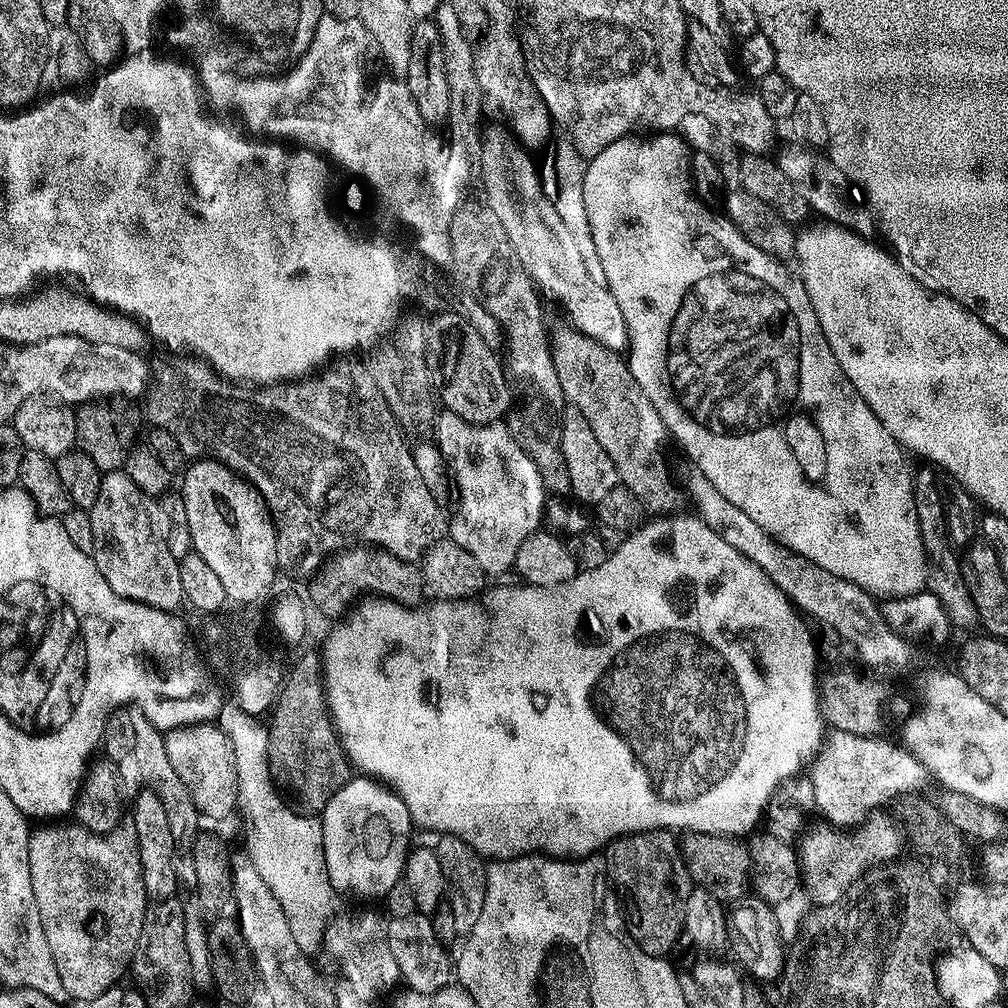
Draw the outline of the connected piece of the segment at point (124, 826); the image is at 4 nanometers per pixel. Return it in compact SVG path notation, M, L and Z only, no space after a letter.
M52 822L37 827L40 829L29 835L30 886L34 890L42 930L46 930L50 954L54 954L54 966L58 966L58 978L62 978L64 996L87 1002L117 987L121 983L120 975L129 971L150 901L146 886L142 886L136 827L131 822L121 822L112 832L103 834L88 832L76 822L64 823L68 822Z

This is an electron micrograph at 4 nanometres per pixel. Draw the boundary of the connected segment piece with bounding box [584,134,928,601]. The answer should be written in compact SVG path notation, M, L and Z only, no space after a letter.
M679 134L623 136L597 156L591 157L587 166L584 201L588 207L594 246L598 246L598 258L602 262L604 283L614 294L614 302L618 302L618 310L622 310L622 318L628 327L632 357L628 356L626 363L642 394L646 394L654 410L658 410L667 435L671 439L673 436L684 447L694 467L714 482L714 490L719 490L729 502L734 502L734 506L738 506L750 522L758 522L766 534L773 536L782 546L802 554L802 558L814 562L814 566L822 566L822 570L846 582L854 582L854 586L881 601L898 600L925 591L928 563L924 557L916 503L912 497L914 482L904 466L906 453L898 441L890 438L890 430L874 418L874 410L866 406L862 394L854 390L850 378L846 378L842 366L836 363L834 350L830 350L830 342L826 342L826 334L822 334L818 314L814 314L814 306L810 306L810 294L806 294L799 275L793 269L791 272L787 263L772 260L770 254L762 254L754 242L746 242L731 220L700 203L693 195L690 191L690 149Z

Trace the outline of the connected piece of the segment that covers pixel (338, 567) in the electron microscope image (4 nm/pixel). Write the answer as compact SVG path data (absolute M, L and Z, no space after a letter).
M355 546L337 553L331 557L328 565L311 577L311 580L311 603L316 608L320 607L328 616L342 615L363 592L376 592L372 594L379 594L405 606L416 606L421 603L421 569L415 563L399 560L383 549L372 546Z

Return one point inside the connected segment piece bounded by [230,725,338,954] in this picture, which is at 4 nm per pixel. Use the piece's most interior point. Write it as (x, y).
(285, 846)

